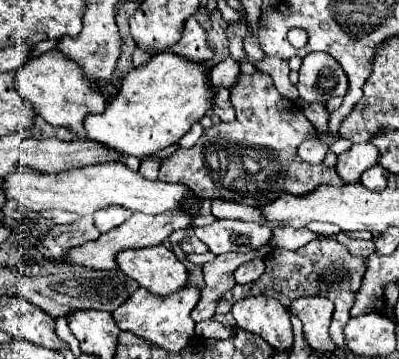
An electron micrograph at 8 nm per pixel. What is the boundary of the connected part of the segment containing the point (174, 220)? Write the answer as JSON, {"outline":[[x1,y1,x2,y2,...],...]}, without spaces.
{"outline":[[173,211,173,213,161,213,161,215,143,215,143,213,133,213,131,219,127,219,123,225,117,229,111,229,109,233,101,235,97,241,85,243,83,247,75,247,75,251,69,251,67,263,71,265,85,265,89,269,115,269,115,255,121,249,127,247,153,247,161,245,173,231,191,227,193,217,187,211]]}

